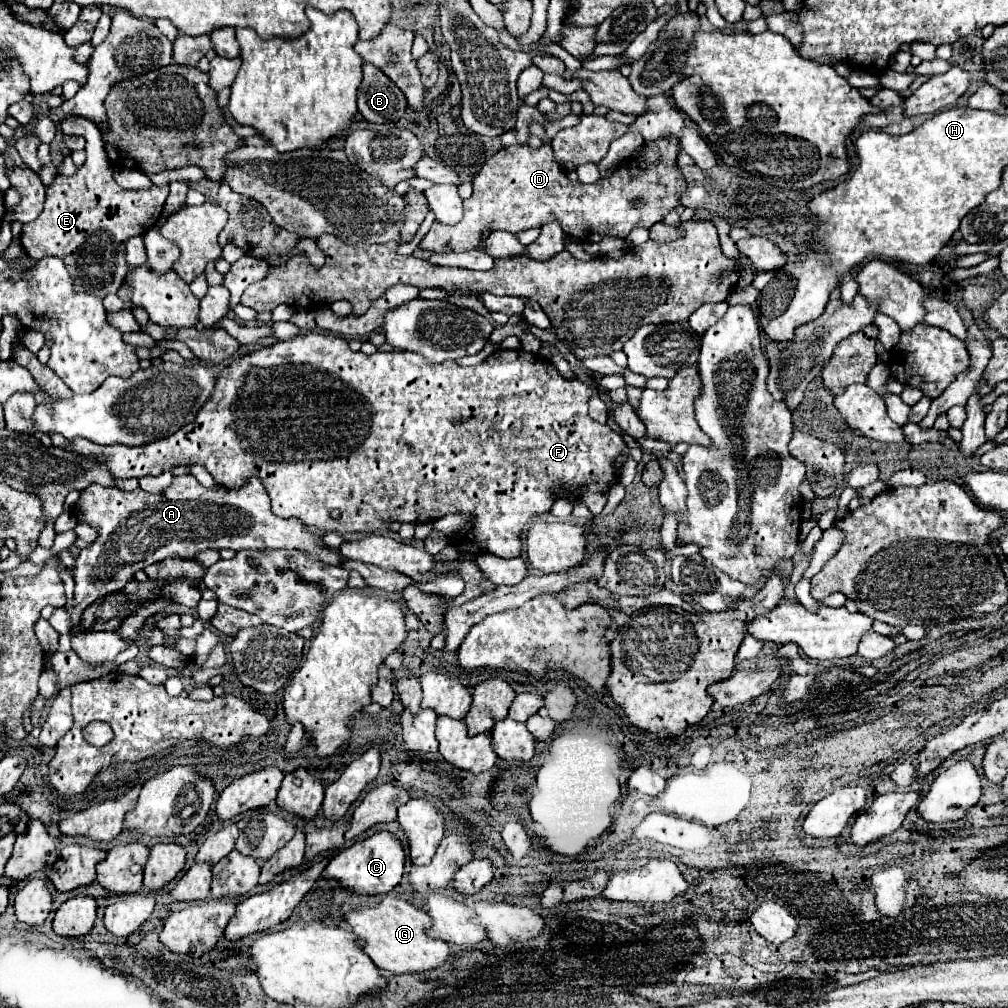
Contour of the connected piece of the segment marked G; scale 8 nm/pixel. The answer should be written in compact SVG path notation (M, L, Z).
M384 896L384 900L374 908L362 906L354 912L348 912L346 922L352 926L356 936L366 940L364 952L370 956L370 960L380 970L386 970L390 974L428 972L442 966L450 956L448 942L440 938L430 938L426 934L426 930L432 928L430 916L424 910L414 908L412 904L392 896Z

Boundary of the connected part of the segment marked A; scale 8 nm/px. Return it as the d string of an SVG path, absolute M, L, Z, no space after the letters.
M186 474L186 476L176 476L162 494L148 494L142 488L136 488L134 492L124 492L114 486L104 488L104 486L92 484L80 492L80 498L74 504L72 512L78 518L78 522L86 522L100 532L98 540L94 544L90 544L88 548L84 548L80 552L80 556L76 558L76 568L72 572L74 582L76 582L74 606L66 608L70 614L72 630L78 626L78 620L86 606L96 602L98 598L104 598L106 594L124 590L126 582L130 582L138 570L144 570L146 566L162 562L164 558L172 558L172 556L194 558L202 550L222 550L222 548L230 548L230 550L292 548L292 550L300 550L300 552L308 554L308 558L320 560L324 564L342 566L346 562L346 558L340 554L340 550L330 548L322 540L322 536L312 532L308 526L304 526L302 520L278 518L276 514L272 514L270 498L268 498L268 492L266 492L264 484L260 482L260 478L250 478L244 486L234 488L234 490L224 488L224 486L216 486L216 488L208 490L192 474Z

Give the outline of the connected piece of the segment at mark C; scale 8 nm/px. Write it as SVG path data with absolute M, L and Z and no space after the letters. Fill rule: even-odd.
M378 832L362 842L356 842L348 850L340 852L336 858L332 858L322 874L326 880L336 880L342 890L358 894L358 896L376 896L386 894L394 886L400 884L402 872L404 872L404 850L402 844L390 834L390 832Z

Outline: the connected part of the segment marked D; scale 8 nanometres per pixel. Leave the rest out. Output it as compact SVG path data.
M662 136L654 144L646 142L646 146L658 152L656 162L620 164L608 178L600 178L594 184L570 182L560 166L556 166L550 144L542 144L540 148L516 144L504 148L476 174L474 194L464 200L464 218L456 226L434 222L418 248L428 252L464 252L480 244L484 228L520 232L542 228L548 222L558 222L568 238L578 238L580 242L600 242L604 236L626 238L632 228L648 230L680 206L686 182L676 164L680 152L676 136Z

